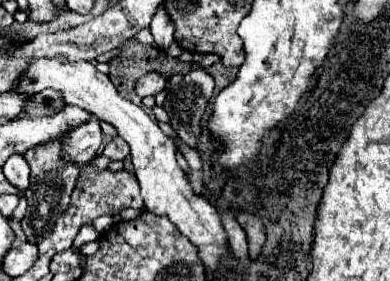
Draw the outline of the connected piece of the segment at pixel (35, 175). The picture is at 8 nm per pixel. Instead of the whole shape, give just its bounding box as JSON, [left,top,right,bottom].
[22,130,80,242]

